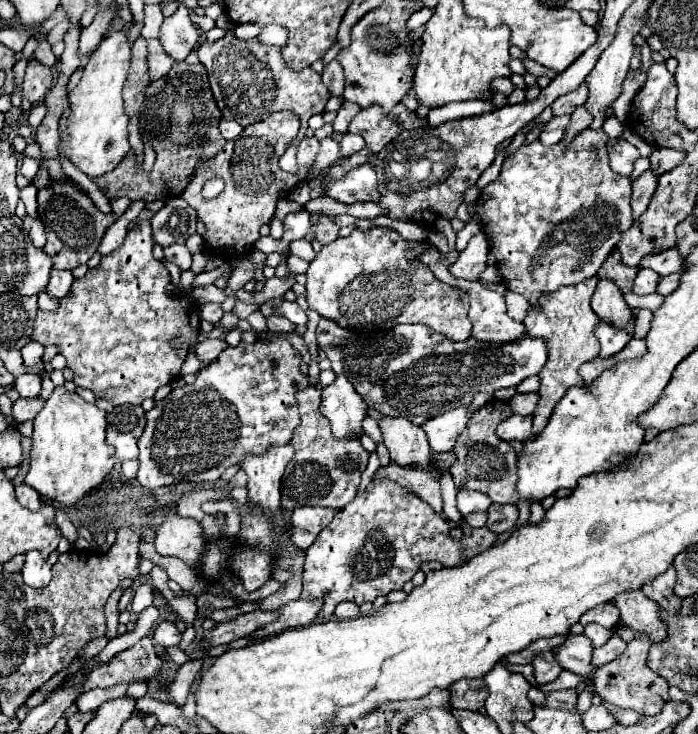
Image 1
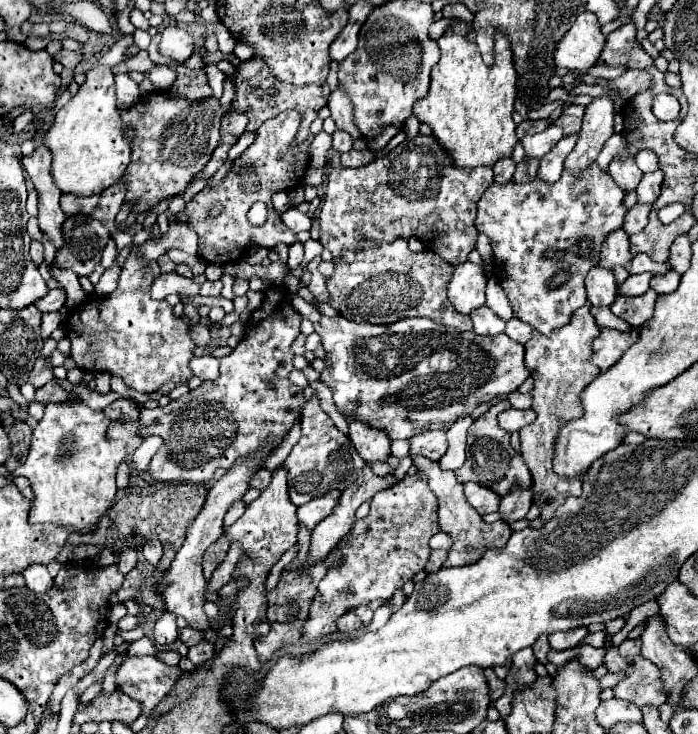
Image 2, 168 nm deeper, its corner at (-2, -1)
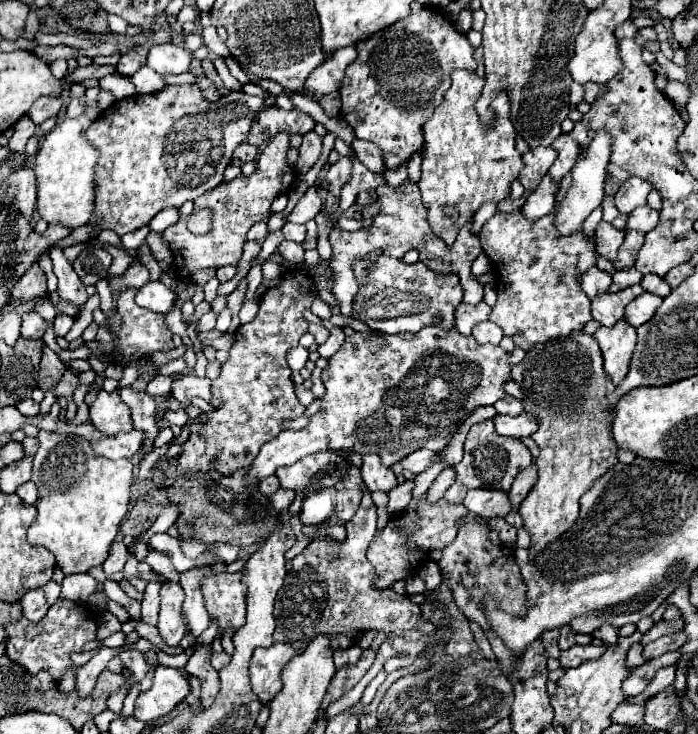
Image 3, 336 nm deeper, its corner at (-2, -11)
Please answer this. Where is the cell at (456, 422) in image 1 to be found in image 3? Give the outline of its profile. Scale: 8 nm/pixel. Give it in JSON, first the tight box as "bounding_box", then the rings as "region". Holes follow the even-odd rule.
{"bounding_box":[402,449,434,475],"region":[[[418,449],[414,453],[410,453],[406,459],[402,459],[402,467],[414,475],[422,473],[430,463],[434,461],[434,451],[426,451],[426,449]]]}

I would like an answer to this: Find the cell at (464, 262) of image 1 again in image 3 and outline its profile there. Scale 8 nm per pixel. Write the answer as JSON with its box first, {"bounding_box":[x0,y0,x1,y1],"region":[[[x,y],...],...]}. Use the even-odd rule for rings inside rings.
{"bounding_box":[456,301,492,335],"region":[[[484,301],[476,303],[476,305],[470,305],[470,303],[460,303],[456,307],[456,329],[462,333],[462,335],[470,335],[472,333],[472,327],[480,321],[486,321],[488,315],[490,315],[492,307]]]}

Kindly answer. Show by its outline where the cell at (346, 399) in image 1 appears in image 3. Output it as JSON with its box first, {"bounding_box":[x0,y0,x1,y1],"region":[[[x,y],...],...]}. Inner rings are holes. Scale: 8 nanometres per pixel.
{"bounding_box":[362,455,398,493],"region":[[[362,455],[362,479],[368,485],[370,491],[384,491],[388,493],[398,485],[396,475],[390,467],[382,465],[382,459],[378,455]]]}

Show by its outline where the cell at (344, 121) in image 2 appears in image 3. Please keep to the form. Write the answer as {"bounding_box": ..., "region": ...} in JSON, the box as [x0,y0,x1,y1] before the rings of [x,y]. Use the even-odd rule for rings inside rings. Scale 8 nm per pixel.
{"bounding_box":[352,139,386,173],"region":[[[356,139],[356,141],[352,141],[352,149],[354,149],[356,157],[358,157],[366,167],[370,167],[370,171],[382,173],[382,171],[386,169],[384,163],[382,163],[382,153],[378,151],[378,147],[374,147],[374,143]]]}

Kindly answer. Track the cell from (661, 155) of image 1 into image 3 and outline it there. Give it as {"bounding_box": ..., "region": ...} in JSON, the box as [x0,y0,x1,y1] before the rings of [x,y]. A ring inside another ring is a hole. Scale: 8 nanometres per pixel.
{"bounding_box":[626,205,658,233],"region":[[[642,205],[630,213],[626,229],[636,229],[642,233],[648,233],[652,227],[656,227],[656,223],[658,223],[658,211],[652,209],[650,205]]]}

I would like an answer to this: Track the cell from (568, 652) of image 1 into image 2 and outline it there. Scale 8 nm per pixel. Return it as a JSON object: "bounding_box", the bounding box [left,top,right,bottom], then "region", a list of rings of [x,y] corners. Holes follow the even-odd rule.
{"bounding_box":[548,627,588,651],"region":[[[582,627],[582,629],[574,629],[574,631],[562,631],[562,633],[552,633],[548,639],[550,639],[550,645],[552,649],[558,649],[558,651],[564,651],[564,649],[572,649],[576,645],[582,643],[582,639],[586,637],[588,629]]]}

